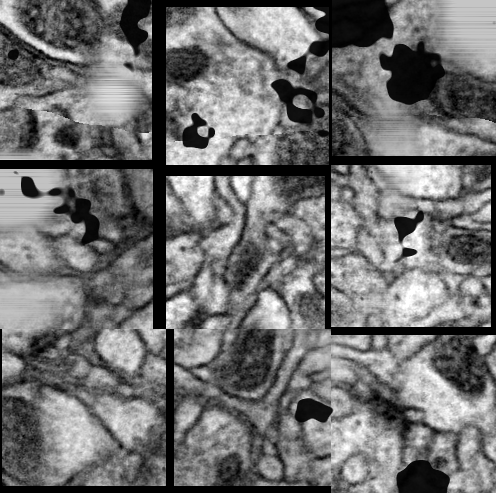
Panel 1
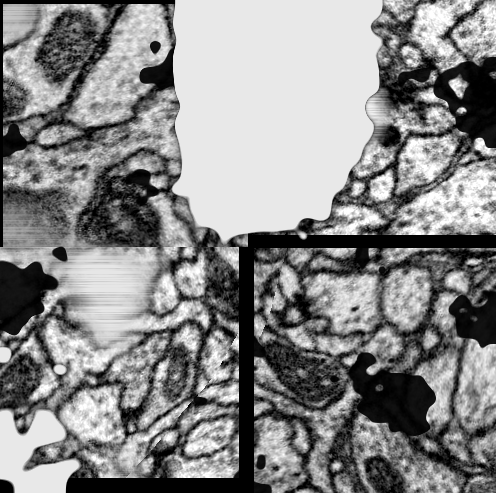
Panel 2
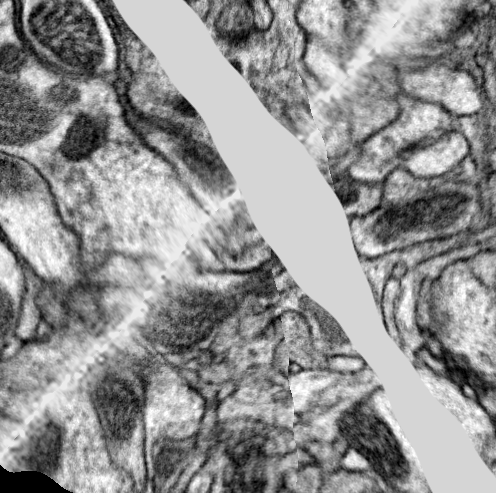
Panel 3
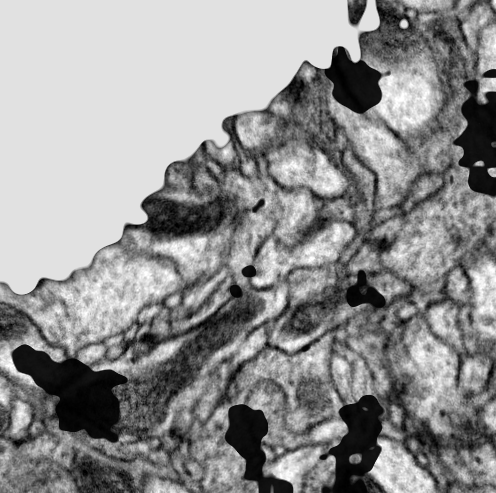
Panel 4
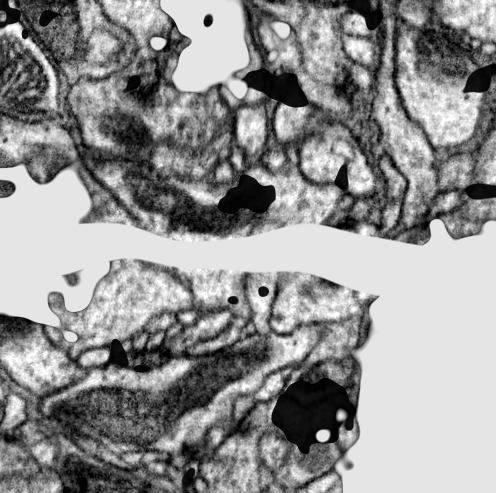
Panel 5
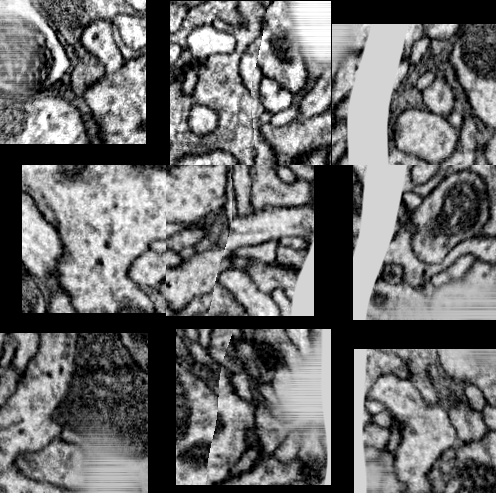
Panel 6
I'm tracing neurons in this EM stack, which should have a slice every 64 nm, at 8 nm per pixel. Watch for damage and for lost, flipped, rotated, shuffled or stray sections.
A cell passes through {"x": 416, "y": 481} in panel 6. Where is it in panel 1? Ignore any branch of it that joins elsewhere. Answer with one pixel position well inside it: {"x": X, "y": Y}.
{"x": 414, "y": 297}

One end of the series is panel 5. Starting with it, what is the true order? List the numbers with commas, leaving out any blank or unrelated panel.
5, 4, 3, 1, 2, 6

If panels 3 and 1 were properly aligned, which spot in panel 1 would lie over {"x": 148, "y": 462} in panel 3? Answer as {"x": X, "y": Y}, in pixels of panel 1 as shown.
{"x": 483, "y": 144}

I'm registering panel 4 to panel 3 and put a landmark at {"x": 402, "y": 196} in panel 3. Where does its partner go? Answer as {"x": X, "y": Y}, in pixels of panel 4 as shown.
{"x": 307, "y": 290}

